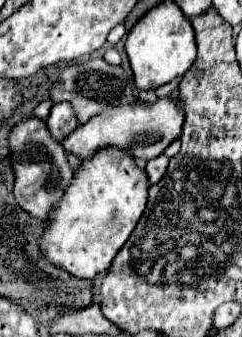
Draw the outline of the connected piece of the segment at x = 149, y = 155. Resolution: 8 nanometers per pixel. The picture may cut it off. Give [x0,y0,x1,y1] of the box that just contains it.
[61,98,183,160]

